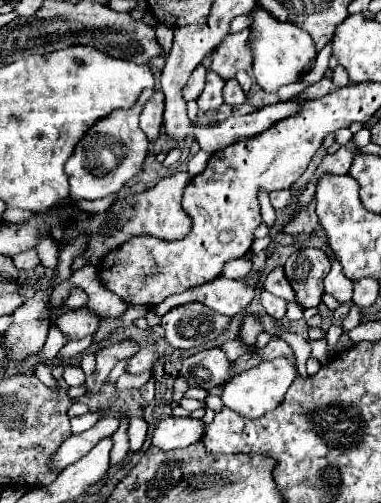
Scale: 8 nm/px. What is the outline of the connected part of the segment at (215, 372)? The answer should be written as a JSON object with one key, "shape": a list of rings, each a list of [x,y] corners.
{"shape":[[[219,347],[205,349],[183,359],[177,377],[185,379],[189,387],[201,387],[205,391],[211,391],[227,379],[229,365],[231,361]]]}

